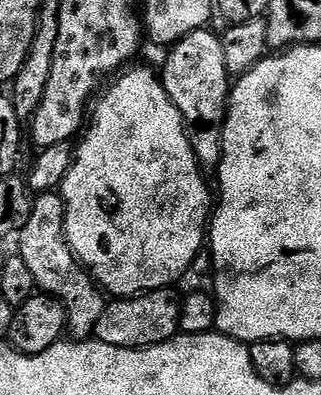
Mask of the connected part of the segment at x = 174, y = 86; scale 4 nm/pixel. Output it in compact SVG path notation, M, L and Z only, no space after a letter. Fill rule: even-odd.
M206 28L183 36L183 40L168 51L169 59L165 67L159 70L167 96L183 116L197 161L205 168L216 168L221 162L225 111L229 109L231 89L231 76L227 72L227 64L223 64L223 44L220 37L211 31Z

